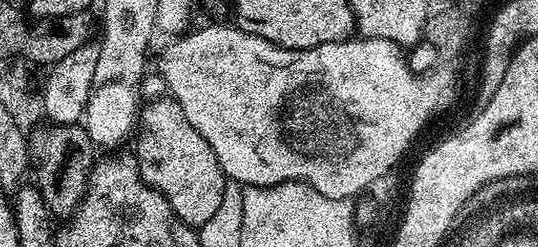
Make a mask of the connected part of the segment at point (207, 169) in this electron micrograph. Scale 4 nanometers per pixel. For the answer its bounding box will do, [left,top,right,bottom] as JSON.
[135,96,227,227]

